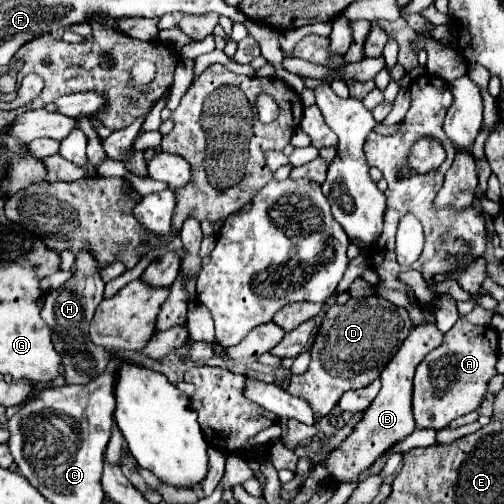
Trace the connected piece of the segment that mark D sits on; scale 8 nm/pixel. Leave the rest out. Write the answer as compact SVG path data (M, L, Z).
M376 295L350 299L346 305L332 305L322 317L318 335L312 343L312 359L308 371L294 375L286 391L306 399L318 421L330 413L342 393L368 387L372 381L376 381L380 377L380 371L408 337L410 329L412 321L408 311Z

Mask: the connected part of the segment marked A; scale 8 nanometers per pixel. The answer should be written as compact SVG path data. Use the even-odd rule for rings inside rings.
M458 319L444 335L444 343L430 351L414 375L414 417L424 429L444 429L452 419L476 411L486 393L488 381L498 373L498 333L492 327L478 327Z

